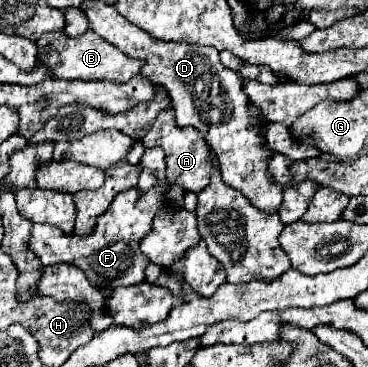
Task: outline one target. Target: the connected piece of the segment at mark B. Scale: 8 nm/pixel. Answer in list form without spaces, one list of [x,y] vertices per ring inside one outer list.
[[[86,31],[84,35],[74,39],[66,37],[64,33],[50,33],[50,35],[42,35],[42,39],[38,39],[36,45],[38,45],[38,61],[46,63],[50,71],[54,71],[54,77],[58,79],[84,79],[84,81],[102,79],[102,81],[126,83],[142,69],[140,59],[132,59],[124,55],[118,47],[106,43],[94,31]]]

